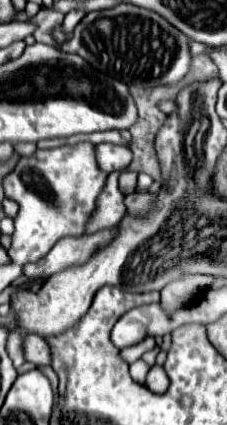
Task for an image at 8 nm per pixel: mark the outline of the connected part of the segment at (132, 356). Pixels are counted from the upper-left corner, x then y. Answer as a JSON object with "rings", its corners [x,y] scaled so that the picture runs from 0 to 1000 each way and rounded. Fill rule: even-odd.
{"rings":[[[661,791],[661,795],[634,795],[626,805],[608,805],[608,809],[590,809],[590,814],[564,814],[564,819],[546,819],[529,833],[537,833],[537,842],[564,852],[564,856],[581,856],[590,847],[608,847],[634,828],[652,828],[661,819],[678,819],[678,791]]]}

